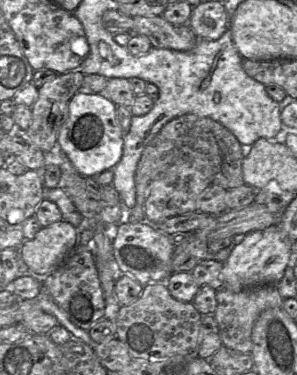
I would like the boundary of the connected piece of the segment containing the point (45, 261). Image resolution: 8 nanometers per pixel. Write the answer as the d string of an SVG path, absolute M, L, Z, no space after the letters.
M67 221L42 227L34 238L20 246L20 255L28 268L37 275L56 270L77 246L76 228Z

